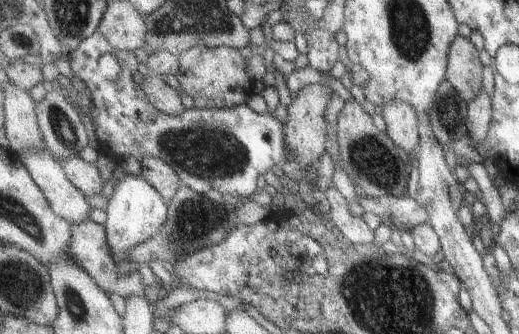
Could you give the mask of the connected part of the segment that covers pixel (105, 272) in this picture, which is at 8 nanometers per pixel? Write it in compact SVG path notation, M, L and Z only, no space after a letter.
M91 219L81 222L80 224L73 224L73 240L71 241L71 251L73 252L73 259L95 278L95 281L105 290L122 296L127 299L132 295L140 295L150 299L152 302L155 294L148 286L144 285L144 280L140 276L140 272L132 272L131 274L121 274L118 272L116 260L111 254L111 248L107 243L107 232L105 223L96 223Z

